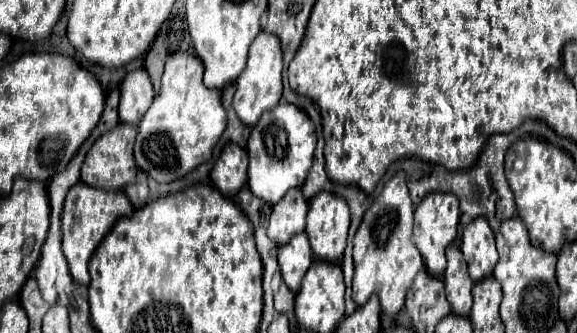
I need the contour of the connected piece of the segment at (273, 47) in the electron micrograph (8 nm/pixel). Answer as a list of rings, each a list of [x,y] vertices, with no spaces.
[[[261,31],[255,41],[251,43],[249,49],[249,61],[247,67],[243,69],[243,73],[237,79],[237,91],[235,91],[235,99],[233,99],[233,107],[239,115],[239,119],[253,127],[259,123],[261,115],[265,111],[273,111],[281,99],[283,93],[283,59],[281,59],[281,45],[277,43],[275,35],[269,35],[265,31]]]

